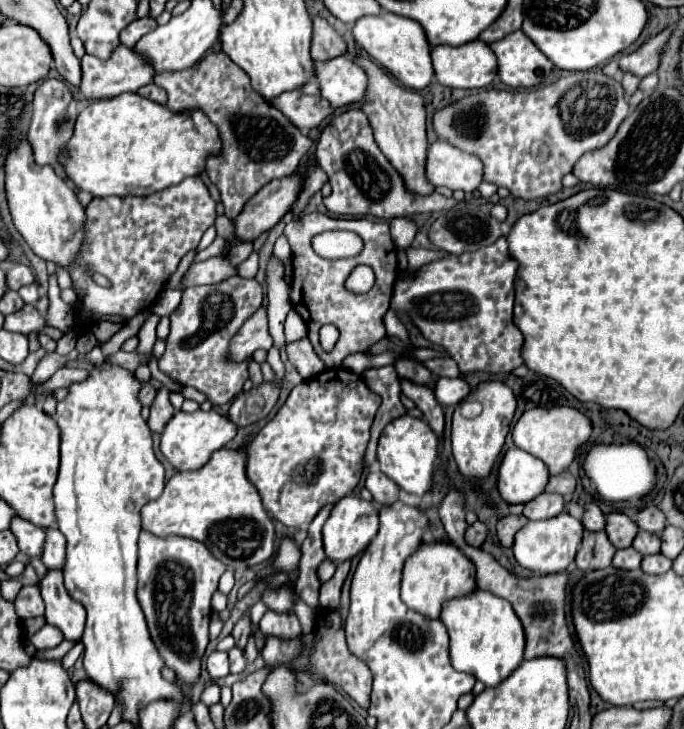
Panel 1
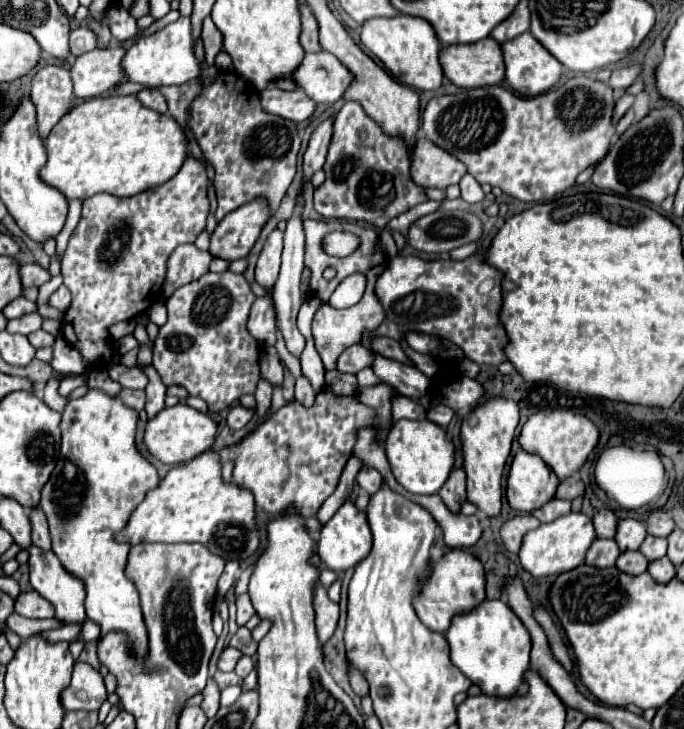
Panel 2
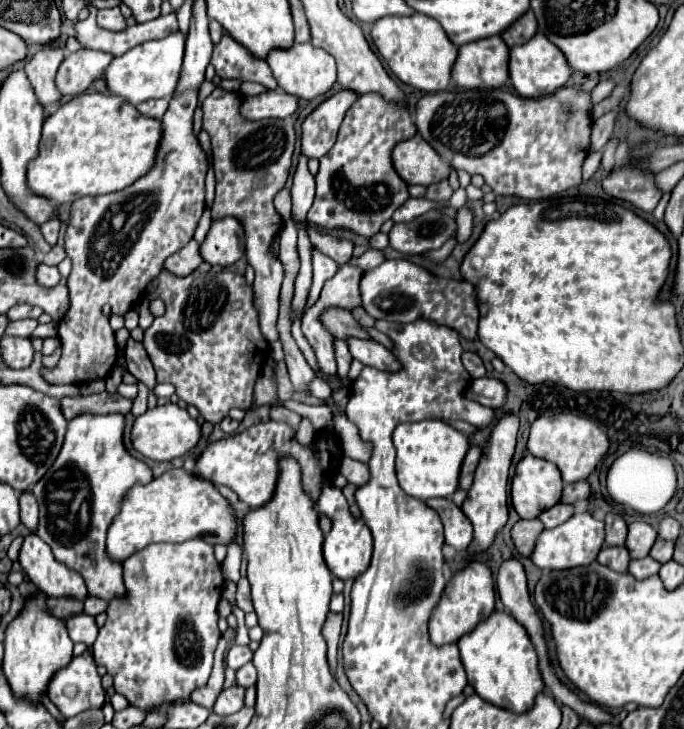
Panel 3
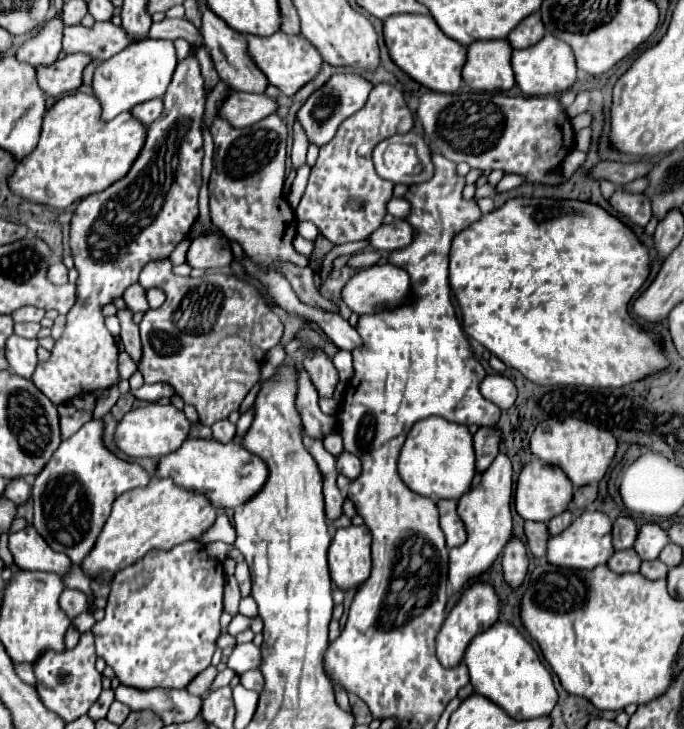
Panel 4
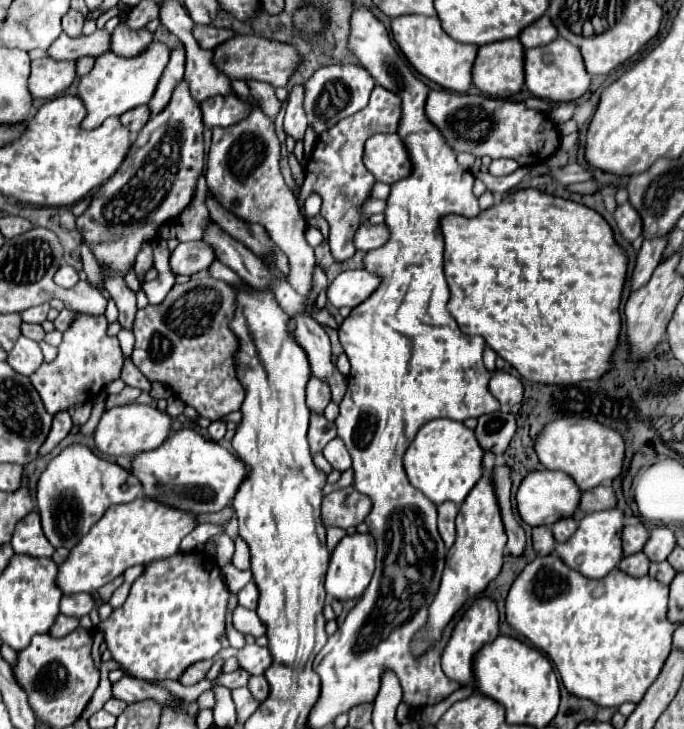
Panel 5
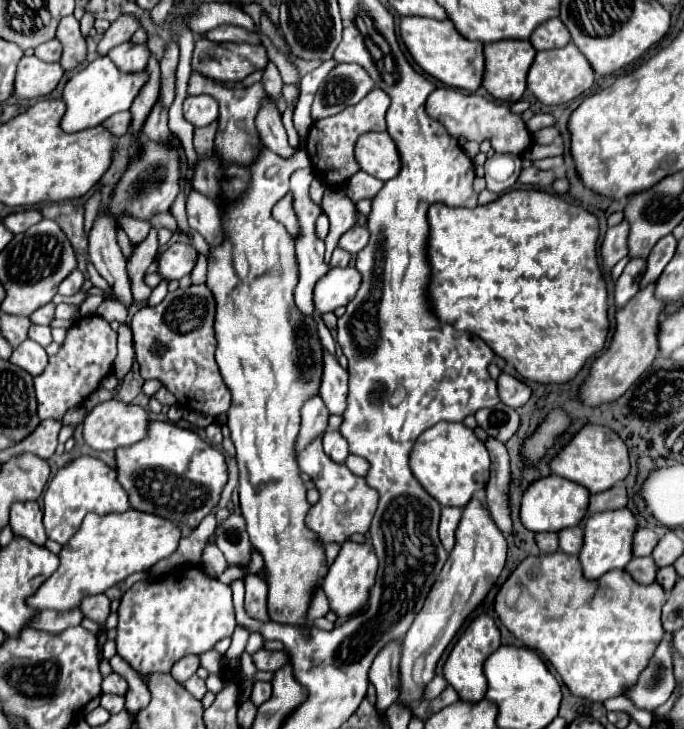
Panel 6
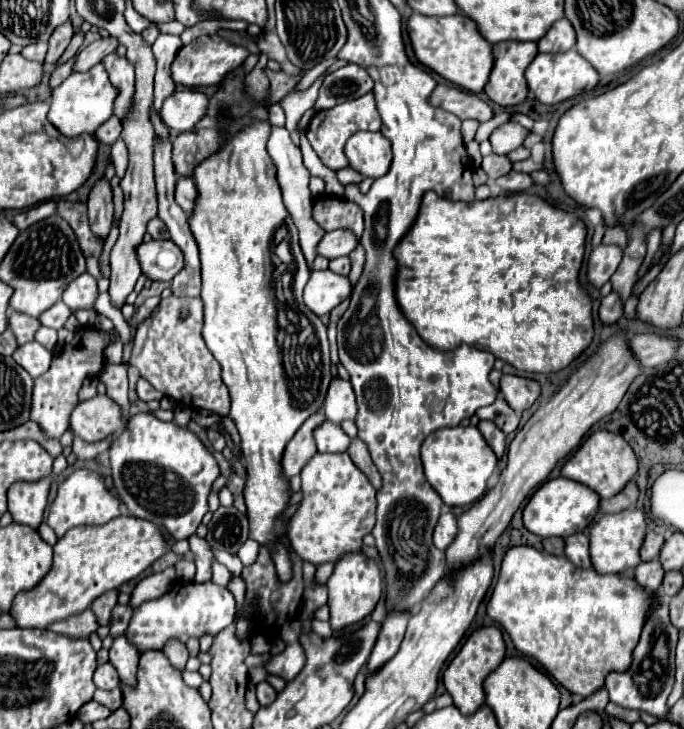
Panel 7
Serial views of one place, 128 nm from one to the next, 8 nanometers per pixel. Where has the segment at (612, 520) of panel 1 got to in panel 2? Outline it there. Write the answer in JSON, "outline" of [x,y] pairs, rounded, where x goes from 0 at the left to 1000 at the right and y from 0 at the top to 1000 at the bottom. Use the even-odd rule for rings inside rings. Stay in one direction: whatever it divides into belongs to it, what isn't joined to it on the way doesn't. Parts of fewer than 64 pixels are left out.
{"outline":[[[918,711],[904,716],[904,730],[901,730],[901,743],[909,757],[915,754],[936,754],[936,746],[944,741],[947,730],[939,716]]]}

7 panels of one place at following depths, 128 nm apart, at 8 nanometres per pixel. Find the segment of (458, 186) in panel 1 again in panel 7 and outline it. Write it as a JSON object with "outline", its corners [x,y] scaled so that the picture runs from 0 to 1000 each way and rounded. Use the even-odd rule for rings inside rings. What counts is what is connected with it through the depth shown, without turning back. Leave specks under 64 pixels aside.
{"outline":[[[520,181],[503,203],[512,228],[538,244],[561,241],[573,222],[570,192],[556,181]]]}

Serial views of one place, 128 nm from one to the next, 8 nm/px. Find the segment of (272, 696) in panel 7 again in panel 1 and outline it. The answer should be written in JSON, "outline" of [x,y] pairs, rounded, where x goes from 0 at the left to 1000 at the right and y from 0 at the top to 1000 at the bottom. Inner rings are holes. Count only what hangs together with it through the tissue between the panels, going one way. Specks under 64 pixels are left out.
{"outline":[[[339,889],[333,897],[336,897],[336,925],[354,925],[363,914],[357,894],[351,894],[351,889]]]}

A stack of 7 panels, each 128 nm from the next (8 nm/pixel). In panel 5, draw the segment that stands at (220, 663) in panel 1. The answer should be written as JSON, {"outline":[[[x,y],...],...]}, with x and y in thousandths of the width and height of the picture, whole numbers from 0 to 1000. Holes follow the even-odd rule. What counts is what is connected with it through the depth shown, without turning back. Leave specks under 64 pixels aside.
{"outline":[[[368,883],[368,886],[357,886],[354,892],[342,892],[342,889],[333,889],[336,900],[345,900],[351,914],[357,919],[363,919],[365,925],[386,925],[395,911],[398,911],[398,897],[392,889],[380,889],[377,883]]]}

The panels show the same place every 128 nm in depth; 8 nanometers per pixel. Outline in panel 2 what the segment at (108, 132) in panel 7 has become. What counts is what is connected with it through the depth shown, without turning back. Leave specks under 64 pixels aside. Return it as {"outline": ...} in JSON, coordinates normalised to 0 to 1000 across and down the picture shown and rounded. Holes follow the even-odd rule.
{"outline":[[[205,123],[199,132],[205,134],[205,140],[208,140],[213,148],[228,151],[231,156],[243,156],[243,154],[246,154],[243,134],[240,134],[231,123]]]}

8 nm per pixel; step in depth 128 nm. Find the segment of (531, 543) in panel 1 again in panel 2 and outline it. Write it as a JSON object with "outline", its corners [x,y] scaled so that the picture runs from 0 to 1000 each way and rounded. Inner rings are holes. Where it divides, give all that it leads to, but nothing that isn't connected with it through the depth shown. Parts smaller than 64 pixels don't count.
{"outline":[[[833,702],[807,719],[792,719],[784,727],[775,727],[766,735],[763,752],[760,752],[760,774],[766,782],[772,782],[778,790],[807,790],[807,787],[822,787],[830,785],[848,774],[854,774],[854,763],[860,752],[865,749],[865,741],[871,741],[868,719],[865,713],[851,705],[851,702]]]}

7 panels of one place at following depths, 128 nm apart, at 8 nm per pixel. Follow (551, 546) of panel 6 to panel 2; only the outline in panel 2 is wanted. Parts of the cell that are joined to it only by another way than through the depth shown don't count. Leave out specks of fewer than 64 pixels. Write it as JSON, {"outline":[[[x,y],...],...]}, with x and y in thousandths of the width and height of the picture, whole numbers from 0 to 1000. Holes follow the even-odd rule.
{"outline":[[[754,708],[754,711],[743,713],[731,727],[731,735],[734,735],[740,754],[754,760],[760,754],[766,733],[775,727],[784,727],[787,722],[789,722],[789,716],[781,708]]]}

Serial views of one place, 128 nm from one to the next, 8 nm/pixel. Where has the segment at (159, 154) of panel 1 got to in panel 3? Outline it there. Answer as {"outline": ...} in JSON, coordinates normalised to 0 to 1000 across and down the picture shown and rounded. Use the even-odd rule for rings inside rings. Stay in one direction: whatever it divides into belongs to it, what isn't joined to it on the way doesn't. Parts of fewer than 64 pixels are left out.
{"outline":[[[123,126],[117,132],[108,132],[105,137],[94,140],[76,159],[67,162],[64,189],[58,192],[58,209],[50,219],[41,222],[41,236],[38,236],[41,258],[82,283],[96,277],[105,280],[120,269],[161,266],[178,261],[222,230],[228,219],[234,181],[237,173],[231,165],[208,159],[196,145],[181,143],[170,132],[158,132],[146,126]]]}

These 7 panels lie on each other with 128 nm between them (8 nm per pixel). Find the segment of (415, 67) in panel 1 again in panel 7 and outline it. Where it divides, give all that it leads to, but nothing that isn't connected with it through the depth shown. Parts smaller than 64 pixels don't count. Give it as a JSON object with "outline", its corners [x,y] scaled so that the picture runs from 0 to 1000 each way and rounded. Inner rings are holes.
{"outline":[[[602,19],[596,25],[596,47],[602,55],[605,74],[620,91],[632,93],[637,102],[643,102],[646,107],[673,121],[681,121],[687,126],[708,123],[722,80],[719,80],[719,63],[708,55],[708,49],[702,49],[693,27],[687,27],[678,19],[652,22],[652,25]]]}

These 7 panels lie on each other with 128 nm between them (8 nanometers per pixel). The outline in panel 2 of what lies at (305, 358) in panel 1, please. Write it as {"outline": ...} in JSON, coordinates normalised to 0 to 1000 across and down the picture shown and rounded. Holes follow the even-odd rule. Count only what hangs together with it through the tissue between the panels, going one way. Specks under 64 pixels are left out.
{"outline":[[[488,162],[468,167],[453,187],[450,203],[444,209],[444,244],[447,247],[453,247],[456,239],[474,228],[480,198],[482,198],[482,189],[485,189],[485,165]],[[436,277],[436,285],[433,285],[436,291],[421,302],[421,310],[418,310],[418,318],[415,318],[412,365],[409,365],[409,376],[406,376],[406,384],[401,390],[401,403],[398,403],[401,417],[404,417],[406,453],[415,461],[418,477],[434,491],[437,491],[446,476],[446,464],[433,450],[433,431],[436,431],[436,422],[442,420],[442,412],[439,412],[439,376],[442,376],[442,368],[444,368],[444,316],[442,316],[442,302],[439,302],[439,285],[442,285],[442,277]]]}

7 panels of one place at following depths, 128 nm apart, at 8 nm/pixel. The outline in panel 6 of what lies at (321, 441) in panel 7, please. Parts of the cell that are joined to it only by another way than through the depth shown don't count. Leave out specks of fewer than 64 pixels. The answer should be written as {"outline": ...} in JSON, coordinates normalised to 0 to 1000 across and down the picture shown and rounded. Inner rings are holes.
{"outline":[[[477,590],[474,598],[471,598],[471,612],[474,612],[474,620],[477,620],[488,634],[503,634],[506,626],[512,623],[512,620],[509,620],[509,606],[506,606],[503,598],[497,598],[494,593]]]}

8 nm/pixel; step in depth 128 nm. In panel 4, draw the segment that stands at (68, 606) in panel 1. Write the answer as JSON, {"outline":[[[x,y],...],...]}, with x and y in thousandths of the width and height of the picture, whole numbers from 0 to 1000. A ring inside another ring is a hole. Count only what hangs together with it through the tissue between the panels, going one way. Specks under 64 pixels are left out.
{"outline":[[[50,722],[15,733],[12,752],[20,763],[20,774],[35,782],[67,782],[91,790],[102,779],[99,763],[76,754]]]}

